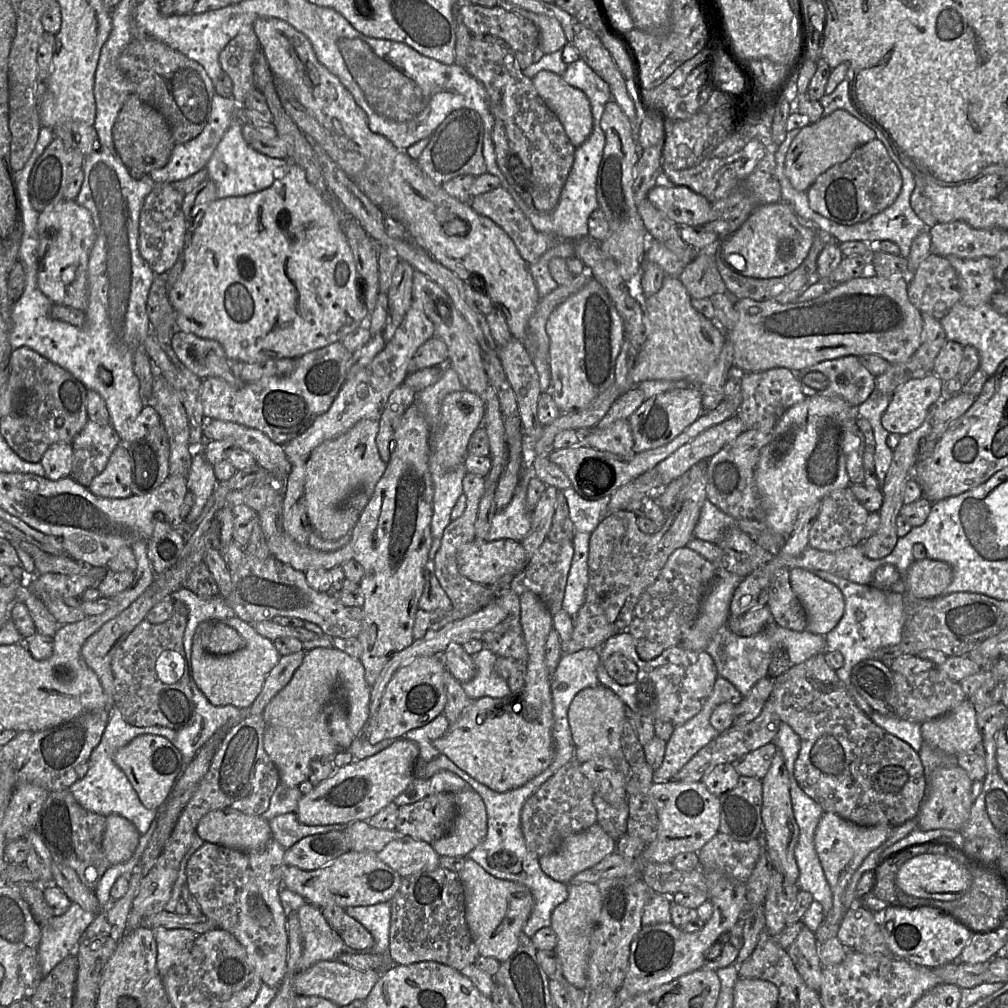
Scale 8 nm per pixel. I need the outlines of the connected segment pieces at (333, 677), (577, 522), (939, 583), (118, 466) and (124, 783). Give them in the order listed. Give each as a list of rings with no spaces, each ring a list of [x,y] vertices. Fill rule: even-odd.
[[[318,647],[305,653],[289,683],[273,697],[262,713],[265,722],[263,746],[279,772],[280,785],[287,788],[298,786],[308,779],[314,759],[334,755],[337,751],[338,744],[330,733],[327,720],[328,708],[334,700],[344,703],[348,725],[355,737],[364,732],[370,719],[371,688],[364,673],[359,659],[334,647]]]
[[[572,487],[562,491],[568,503],[569,515],[575,531],[591,533],[606,516],[611,496],[587,500]]]
[[[915,560],[904,580],[905,593],[916,598],[935,598],[943,595],[952,581],[951,566],[941,560]]]
[[[119,444],[112,452],[105,469],[87,487],[95,496],[122,499],[132,495],[132,469],[127,446]]]
[[[113,709],[101,740],[88,759],[89,769],[86,775],[69,788],[70,792],[84,809],[104,817],[118,814],[132,822],[141,835],[145,834],[154,819],[158,817],[158,810],[147,809],[141,803],[137,792],[113,758],[120,748],[127,745],[137,736],[143,734],[158,735],[173,743],[176,733],[175,730],[163,726],[136,727],[130,725],[117,709]]]

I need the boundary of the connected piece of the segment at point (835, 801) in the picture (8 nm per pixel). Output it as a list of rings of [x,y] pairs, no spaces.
[[[825,652],[818,653],[801,664],[791,666],[788,671],[775,679],[773,690],[769,699],[772,699],[773,706],[781,720],[788,724],[800,738],[800,750],[794,765],[794,777],[800,788],[816,803],[824,812],[833,813],[842,819],[863,827],[874,827],[887,825],[892,828],[898,827],[905,822],[914,819],[925,800],[926,778],[925,771],[919,756],[909,744],[889,734],[881,727],[873,723],[870,718],[856,705],[849,695],[845,684],[838,678],[836,672],[827,663]]]

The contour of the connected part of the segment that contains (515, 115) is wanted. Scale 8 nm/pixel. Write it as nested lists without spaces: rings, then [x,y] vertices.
[[[492,35],[472,37],[464,68],[484,86],[487,92],[489,109],[494,119],[492,140],[498,168],[529,207],[543,213],[551,212],[559,202],[561,190],[574,161],[575,147],[562,124],[538,95],[532,79],[523,75],[514,51],[503,39]]]

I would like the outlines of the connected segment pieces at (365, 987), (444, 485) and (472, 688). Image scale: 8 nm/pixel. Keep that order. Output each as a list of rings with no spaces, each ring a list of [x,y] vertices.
[[[320,961],[300,971],[293,980],[293,988],[297,995],[322,997],[343,1007],[355,1000],[365,1000],[380,976],[376,971],[354,969],[339,961]]]
[[[430,447],[429,469],[434,485],[431,518],[431,548],[428,559],[433,559],[440,548],[445,528],[451,523],[451,511],[463,494],[462,480],[467,473],[464,464],[453,471],[444,471]]]
[[[484,647],[480,652],[471,656],[477,673],[472,680],[461,683],[470,700],[477,700],[481,697],[515,698],[510,697],[512,692],[507,681],[499,676],[494,668],[497,655]]]

